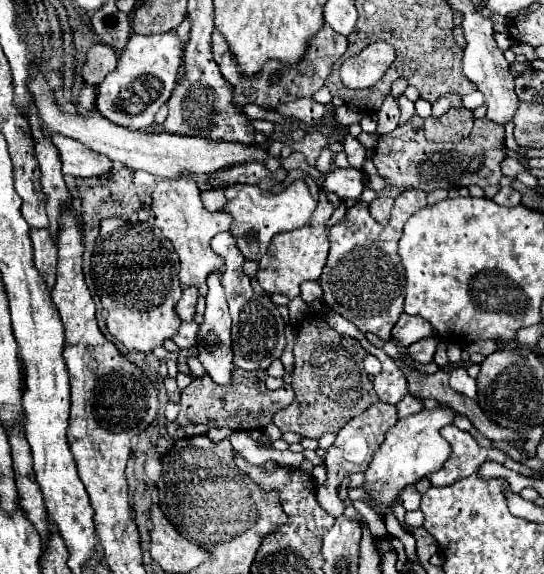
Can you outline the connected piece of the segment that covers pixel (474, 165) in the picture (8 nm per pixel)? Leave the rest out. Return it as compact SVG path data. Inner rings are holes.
M419 115L413 117L411 123L399 125L393 133L381 135L375 147L373 163L383 179L387 179L385 193L379 193L377 199L369 205L373 219L381 225L389 223L391 217L391 203L379 205L381 199L397 199L407 189L421 189L431 193L433 189L451 189L451 187L467 187L467 185L499 185L501 161L505 159L503 153L503 139L505 131L501 125L485 119L475 119L473 131L461 143L429 143L423 135L423 119Z

